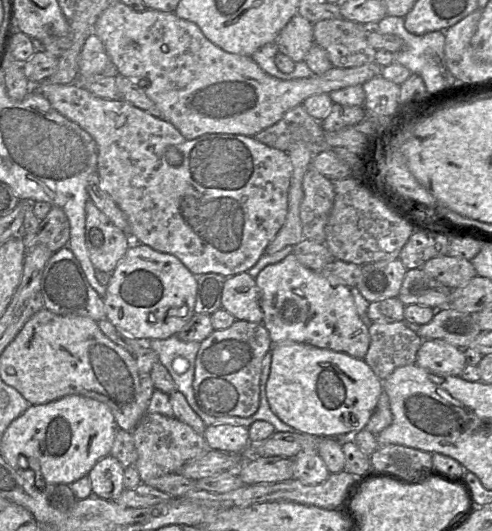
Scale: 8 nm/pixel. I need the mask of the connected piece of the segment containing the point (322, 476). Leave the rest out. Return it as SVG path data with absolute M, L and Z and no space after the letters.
M303 450L293 461L293 478L303 484L317 485L324 482L330 472L317 450Z

